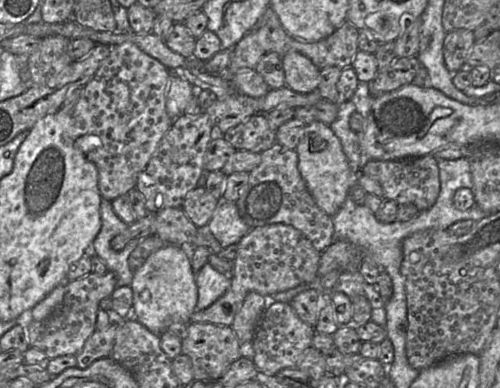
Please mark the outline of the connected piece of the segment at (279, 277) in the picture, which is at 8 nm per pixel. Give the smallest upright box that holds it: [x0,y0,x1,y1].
[189,223,321,326]

